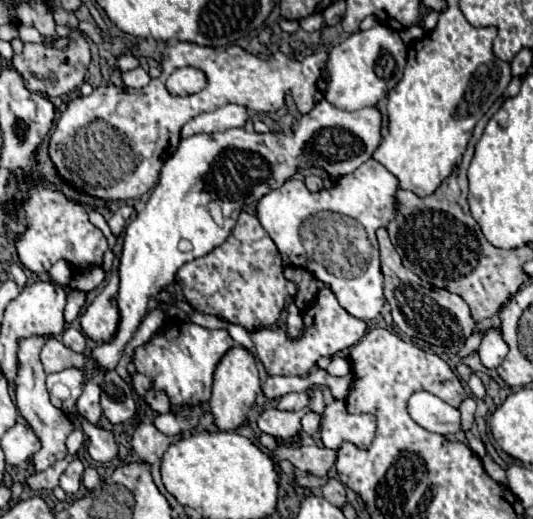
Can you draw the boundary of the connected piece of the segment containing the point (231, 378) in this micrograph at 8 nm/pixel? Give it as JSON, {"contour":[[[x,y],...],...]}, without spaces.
{"contour":[[[234,344],[224,356],[222,360],[218,362],[216,370],[214,370],[214,388],[212,388],[212,398],[210,398],[210,410],[214,414],[214,420],[216,420],[216,426],[220,430],[236,430],[248,410],[252,408],[256,396],[260,392],[260,368],[258,368],[258,360],[256,356],[242,348],[240,344]]]}

